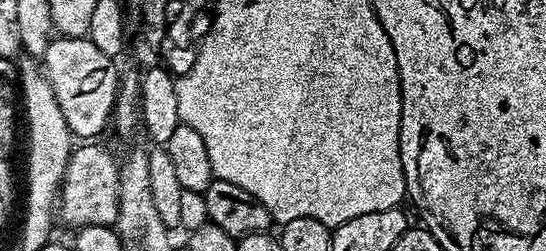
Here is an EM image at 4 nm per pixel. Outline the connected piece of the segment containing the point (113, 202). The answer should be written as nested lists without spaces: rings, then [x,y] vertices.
[[[80,144],[73,149],[70,160],[64,173],[64,182],[60,186],[60,197],[58,199],[58,218],[71,228],[82,226],[103,226],[115,227],[119,216],[119,172],[118,158],[115,158],[110,151],[100,144]]]

